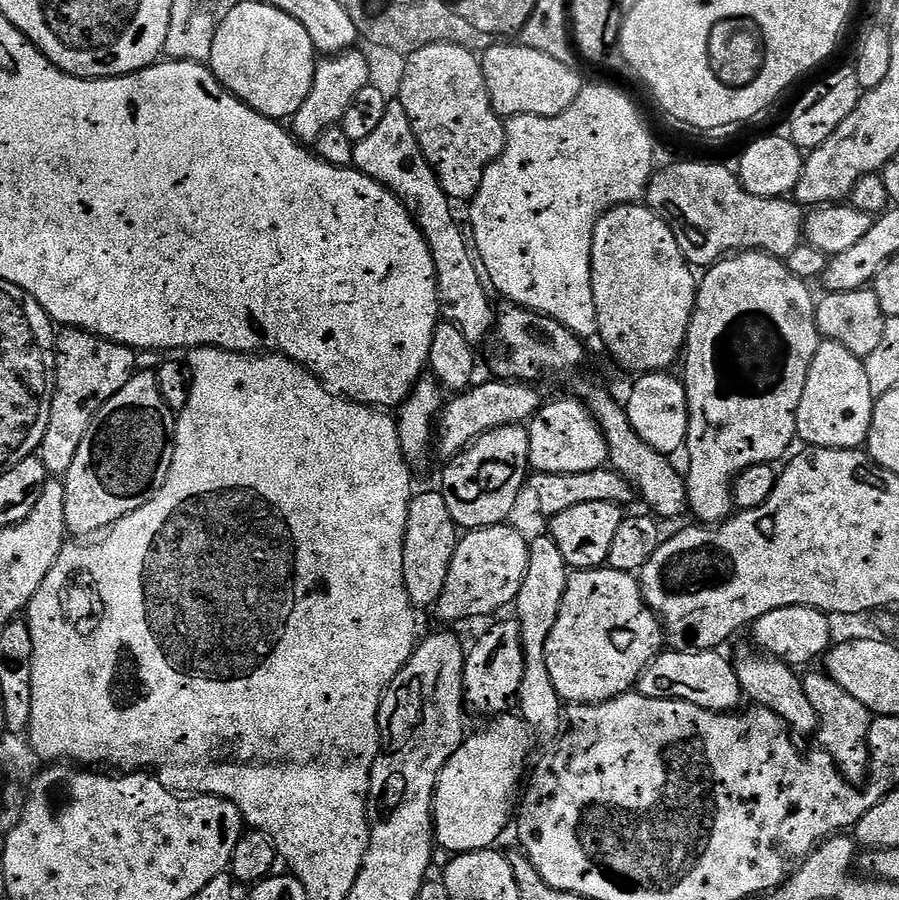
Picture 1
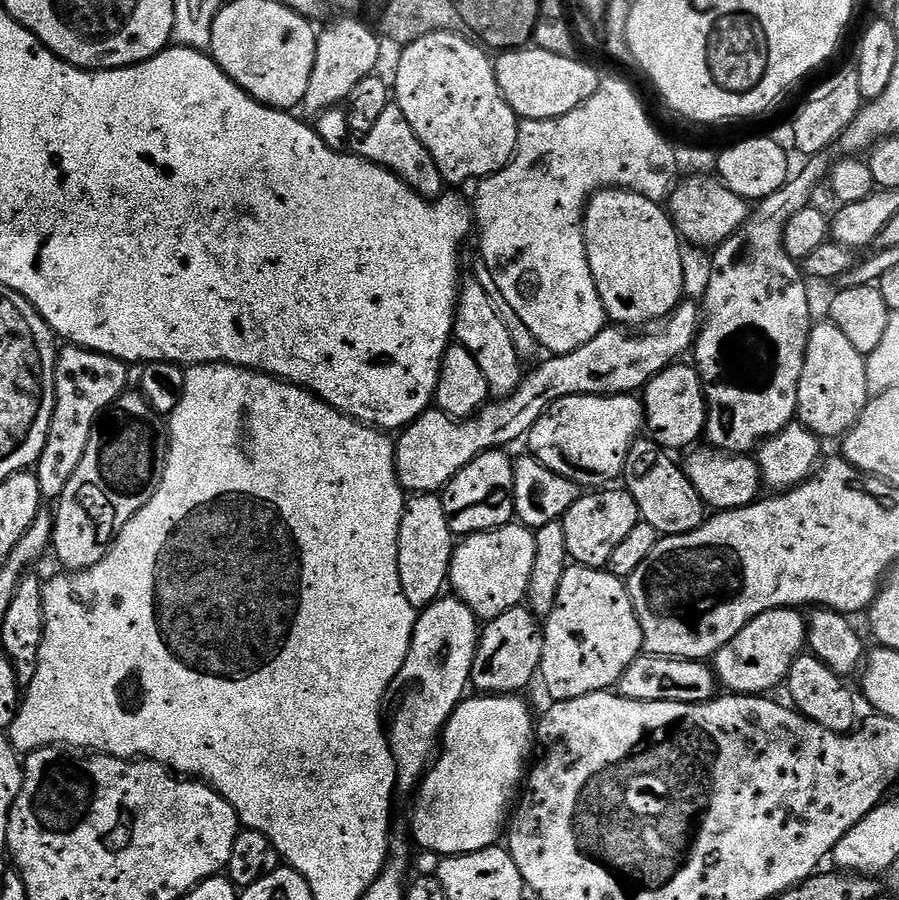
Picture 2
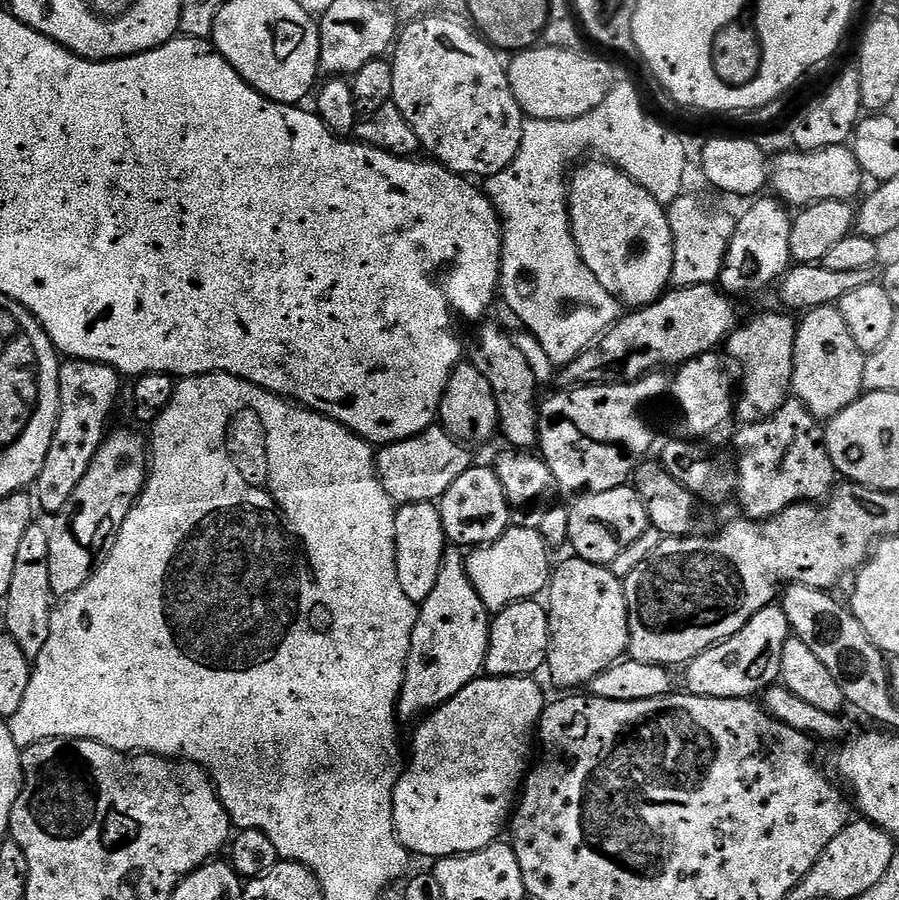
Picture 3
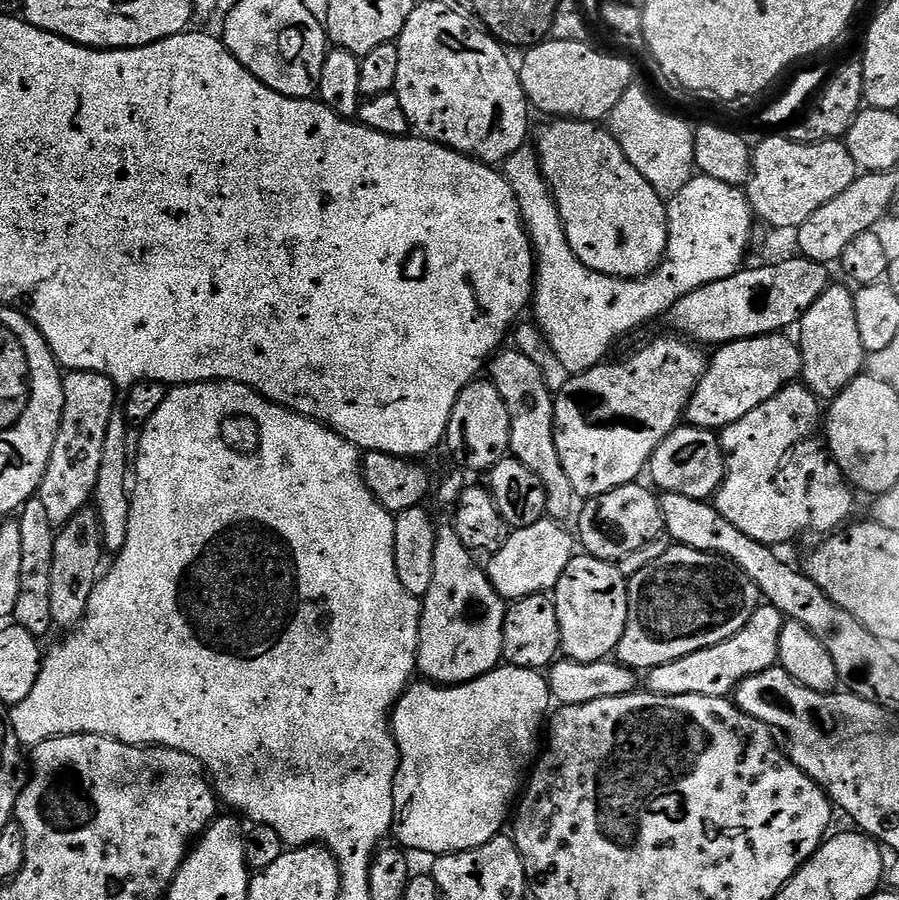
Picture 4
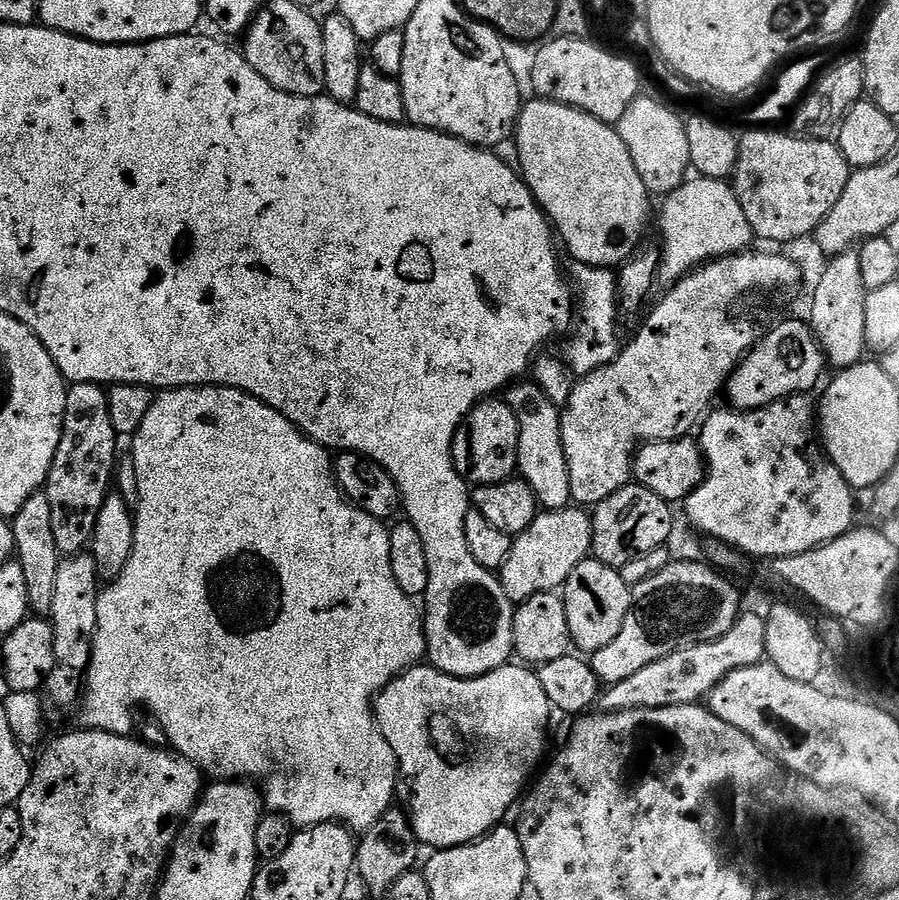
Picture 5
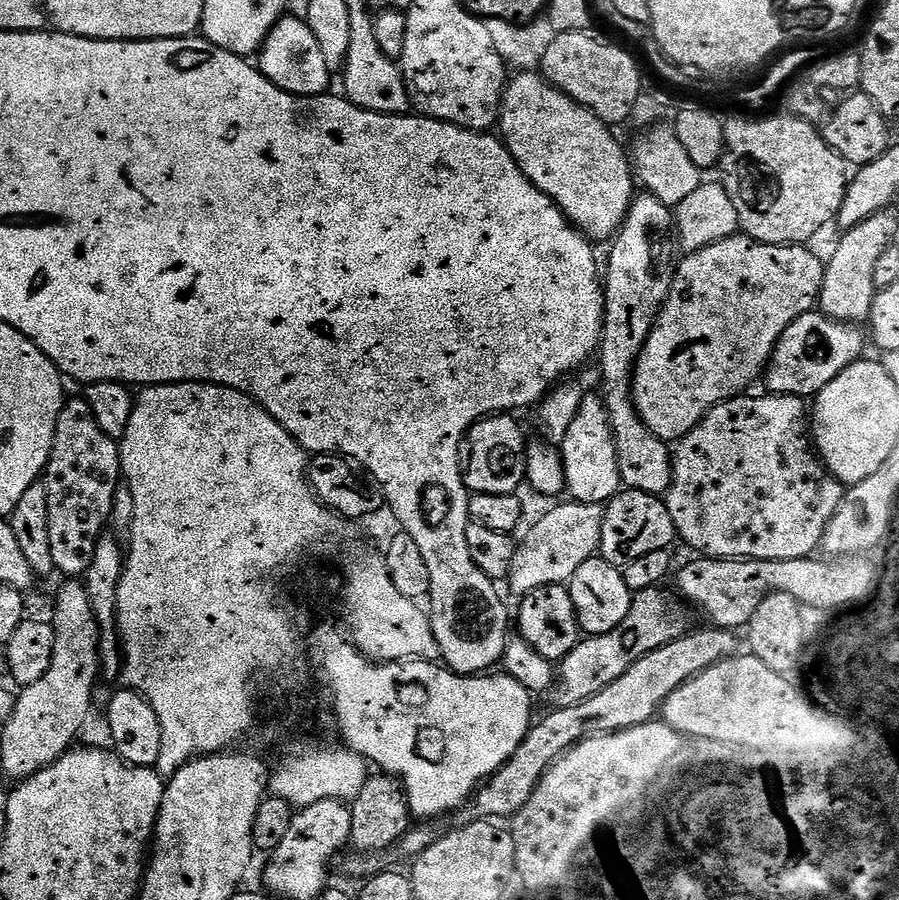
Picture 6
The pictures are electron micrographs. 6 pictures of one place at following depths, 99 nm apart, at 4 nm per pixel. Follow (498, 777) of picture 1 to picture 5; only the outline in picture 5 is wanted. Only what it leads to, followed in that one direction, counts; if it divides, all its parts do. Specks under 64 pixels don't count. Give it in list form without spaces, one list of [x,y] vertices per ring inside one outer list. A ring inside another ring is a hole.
[[[509,662],[473,680],[459,680],[431,666],[409,668],[377,692],[374,715],[380,733],[390,742],[390,750],[394,750],[399,771],[412,779],[412,832],[421,845],[429,844],[429,849],[439,850],[479,840],[503,821],[500,819],[512,803],[521,799],[524,779],[536,760],[536,752],[544,748],[544,731],[554,709],[546,698],[546,690],[542,690],[539,675]]]

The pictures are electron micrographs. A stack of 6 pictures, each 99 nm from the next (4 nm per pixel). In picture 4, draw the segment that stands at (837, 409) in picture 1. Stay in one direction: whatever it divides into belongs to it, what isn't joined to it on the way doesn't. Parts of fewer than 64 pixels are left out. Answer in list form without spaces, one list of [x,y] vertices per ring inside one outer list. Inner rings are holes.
[[[833,283],[798,323],[798,343],[804,363],[802,380],[824,402],[846,390],[846,386],[850,386],[850,382],[854,382],[866,368],[866,353],[862,338],[858,338],[858,321],[854,318],[854,292],[848,288]]]

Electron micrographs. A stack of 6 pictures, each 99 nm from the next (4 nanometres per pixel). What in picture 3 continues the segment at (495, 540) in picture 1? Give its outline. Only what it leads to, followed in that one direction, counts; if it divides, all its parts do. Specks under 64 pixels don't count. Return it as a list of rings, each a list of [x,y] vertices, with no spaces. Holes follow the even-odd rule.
[[[512,526],[492,544],[477,546],[467,553],[468,577],[489,613],[495,614],[511,604],[537,599],[549,587],[554,560],[548,555],[550,549],[540,529]]]

